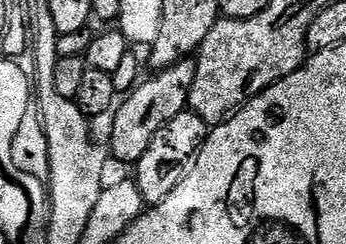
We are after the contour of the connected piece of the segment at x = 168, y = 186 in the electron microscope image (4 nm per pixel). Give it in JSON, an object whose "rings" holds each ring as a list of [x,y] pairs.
{"rings":[[[187,110],[176,114],[176,118],[172,118],[172,122],[168,122],[168,126],[164,126],[164,130],[152,138],[152,146],[148,146],[144,158],[140,158],[136,165],[136,183],[142,191],[143,205],[153,206],[164,202],[164,198],[168,198],[168,194],[180,186],[182,179],[190,175],[198,151],[210,137],[210,129],[211,125],[206,124],[200,114]]]}

